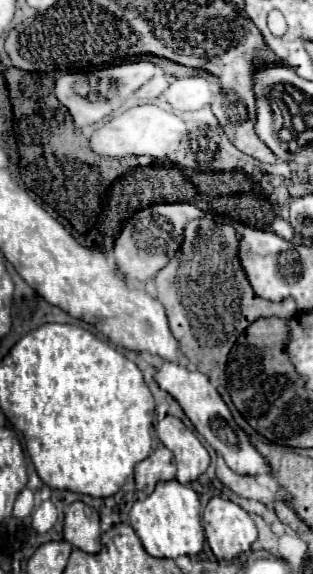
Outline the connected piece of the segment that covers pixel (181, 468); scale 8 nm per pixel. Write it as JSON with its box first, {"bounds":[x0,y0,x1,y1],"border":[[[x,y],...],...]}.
{"bounds":[156,416,210,484],"border":[[[166,416],[156,424],[156,434],[162,440],[162,444],[174,454],[178,466],[176,480],[180,484],[194,482],[200,474],[206,472],[210,464],[208,450],[194,436],[194,432],[184,426],[182,420],[174,416]]]}

